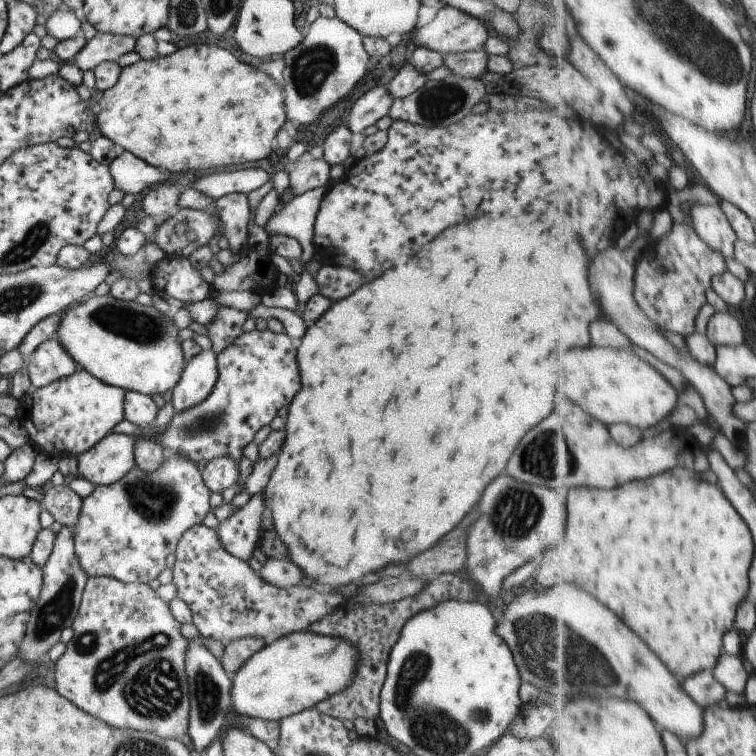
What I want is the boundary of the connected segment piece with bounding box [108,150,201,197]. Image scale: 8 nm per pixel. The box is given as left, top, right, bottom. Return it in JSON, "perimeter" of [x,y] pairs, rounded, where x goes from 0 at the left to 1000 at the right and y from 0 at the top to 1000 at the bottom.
{"perimeter":[[[161,198],[156,206],[143,218],[149,245],[175,259],[189,258],[194,250],[220,242],[235,245],[241,251],[254,247],[266,233],[259,226],[243,226],[228,229],[214,226],[179,204]]]}

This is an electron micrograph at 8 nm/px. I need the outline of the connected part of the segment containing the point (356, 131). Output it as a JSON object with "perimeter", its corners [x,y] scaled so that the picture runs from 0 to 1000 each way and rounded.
{"perimeter":[[[497,112],[468,135],[458,159],[460,169],[471,183],[478,181],[483,169],[515,151],[519,136],[512,112]]]}

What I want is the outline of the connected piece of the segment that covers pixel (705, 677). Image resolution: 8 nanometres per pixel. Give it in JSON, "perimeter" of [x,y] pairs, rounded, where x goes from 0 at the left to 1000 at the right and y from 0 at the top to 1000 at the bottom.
{"perimeter":[[[933,886],[902,899],[903,909],[929,937],[952,931],[960,923],[958,905],[947,897],[942,886]]]}

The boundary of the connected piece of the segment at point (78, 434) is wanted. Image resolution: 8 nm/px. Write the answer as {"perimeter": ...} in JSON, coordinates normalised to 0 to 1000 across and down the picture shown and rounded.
{"perimeter":[[[101,483],[98,492],[65,509],[41,513],[26,528],[22,550],[38,571],[41,591],[69,606],[82,601],[103,603],[132,585],[153,561],[164,556],[163,534],[167,516],[122,497]]]}

